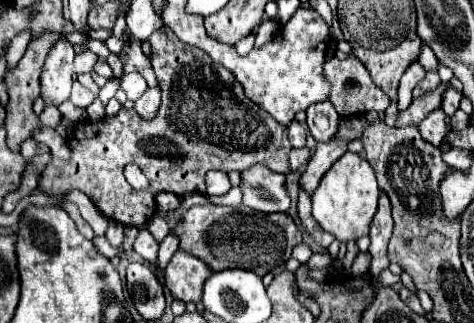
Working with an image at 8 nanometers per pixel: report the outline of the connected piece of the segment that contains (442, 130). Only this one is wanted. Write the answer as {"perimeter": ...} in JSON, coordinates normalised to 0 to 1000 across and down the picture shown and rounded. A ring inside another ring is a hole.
{"perimeter":[[[916,341],[907,347],[890,384],[882,390],[890,427],[903,440],[903,446],[916,446],[916,452],[928,452],[932,427],[949,409],[949,372],[945,359],[932,347],[932,341]]]}

